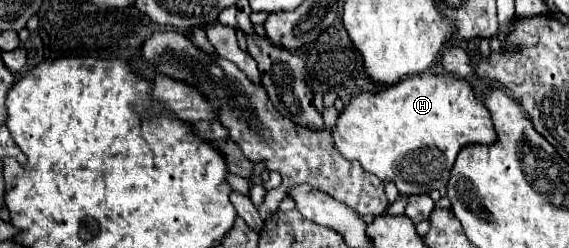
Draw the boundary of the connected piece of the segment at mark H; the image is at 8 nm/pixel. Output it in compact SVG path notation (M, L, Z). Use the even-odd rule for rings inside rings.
M413 75L379 93L359 93L339 115L333 131L335 147L345 159L357 159L365 171L379 179L395 181L399 193L421 195L443 187L449 181L449 171L459 151L469 143L491 145L497 135L491 123L491 113L481 99L475 97L471 83L455 75Z

